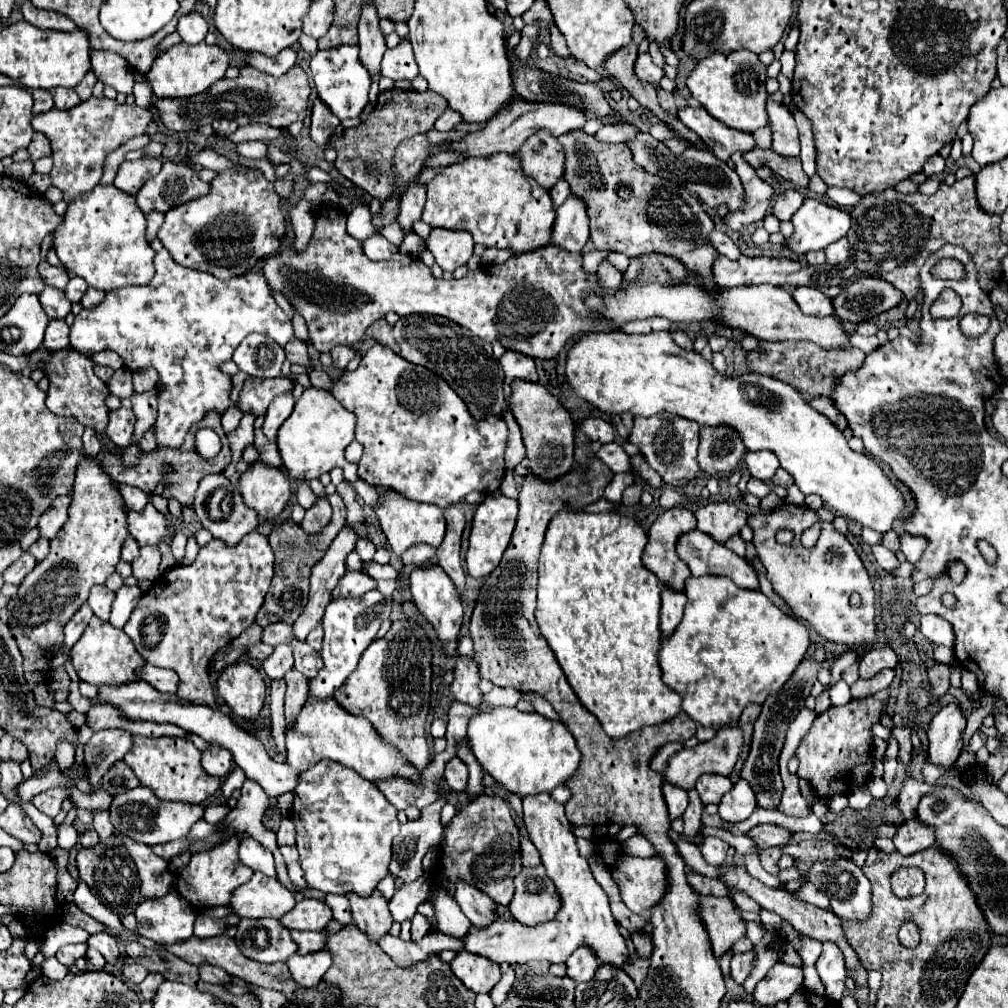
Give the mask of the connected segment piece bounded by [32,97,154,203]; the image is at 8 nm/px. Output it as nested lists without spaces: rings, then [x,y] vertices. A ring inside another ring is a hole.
[[[90,97],[74,109],[60,111],[50,109],[46,113],[38,113],[32,119],[32,127],[38,133],[44,133],[52,143],[52,159],[54,167],[50,171],[52,185],[64,193],[64,201],[72,203],[82,193],[92,191],[102,177],[104,159],[108,153],[124,145],[128,139],[146,133],[146,125],[154,119],[152,111],[140,109],[138,105],[118,103],[106,97]]]

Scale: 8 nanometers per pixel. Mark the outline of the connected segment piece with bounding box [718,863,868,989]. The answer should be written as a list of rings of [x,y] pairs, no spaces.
[[[722,863],[722,865],[718,867],[718,871],[720,871],[720,879],[722,879],[730,889],[736,889],[736,891],[748,895],[750,899],[754,899],[754,901],[756,901],[758,905],[762,905],[764,909],[778,913],[778,915],[780,915],[784,921],[788,921],[796,931],[800,931],[800,933],[804,933],[804,935],[808,935],[808,937],[812,937],[812,939],[820,939],[820,941],[830,939],[830,941],[834,941],[834,943],[842,949],[842,953],[844,953],[844,957],[846,957],[846,967],[848,967],[848,971],[852,973],[854,981],[856,981],[858,985],[862,985],[862,987],[868,989],[868,985],[866,985],[868,973],[866,973],[866,969],[860,965],[858,955],[856,955],[856,953],[852,951],[852,947],[846,943],[844,933],[842,933],[842,927],[840,927],[840,919],[838,919],[836,915],[832,915],[832,911],[814,907],[814,905],[810,905],[810,903],[798,899],[798,897],[796,897],[792,891],[788,891],[788,889],[774,889],[774,887],[764,885],[762,881],[754,879],[754,877],[746,871],[746,867],[740,867],[740,865],[730,865],[730,867],[728,867],[728,865]]]

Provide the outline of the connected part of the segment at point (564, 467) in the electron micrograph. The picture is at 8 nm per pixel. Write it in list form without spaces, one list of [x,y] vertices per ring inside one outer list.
[[[520,379],[512,383],[510,411],[522,429],[532,473],[544,479],[556,479],[574,467],[574,421],[570,413],[560,405],[560,401],[554,399],[540,383],[528,383]]]

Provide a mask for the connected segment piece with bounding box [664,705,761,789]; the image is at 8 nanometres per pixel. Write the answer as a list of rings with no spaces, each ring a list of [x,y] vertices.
[[[749,705],[744,709],[742,717],[740,717],[740,721],[738,721],[738,727],[724,727],[724,729],[720,729],[720,731],[716,733],[714,739],[710,739],[710,741],[706,741],[706,743],[698,743],[698,745],[692,747],[692,749],[682,749],[682,751],[678,751],[674,757],[670,757],[668,769],[666,769],[664,777],[666,777],[670,783],[674,783],[674,785],[678,785],[678,787],[682,787],[682,789],[690,789],[690,787],[694,787],[696,779],[698,779],[700,775],[704,775],[704,773],[730,775],[732,769],[734,769],[734,765],[736,765],[736,761],[738,761],[738,757],[740,757],[740,753],[742,753],[742,747],[744,747],[744,741],[742,741],[742,725],[744,725],[746,721],[752,721],[754,717],[758,717],[758,715],[751,715],[751,713],[760,713],[760,710],[760,705]]]

